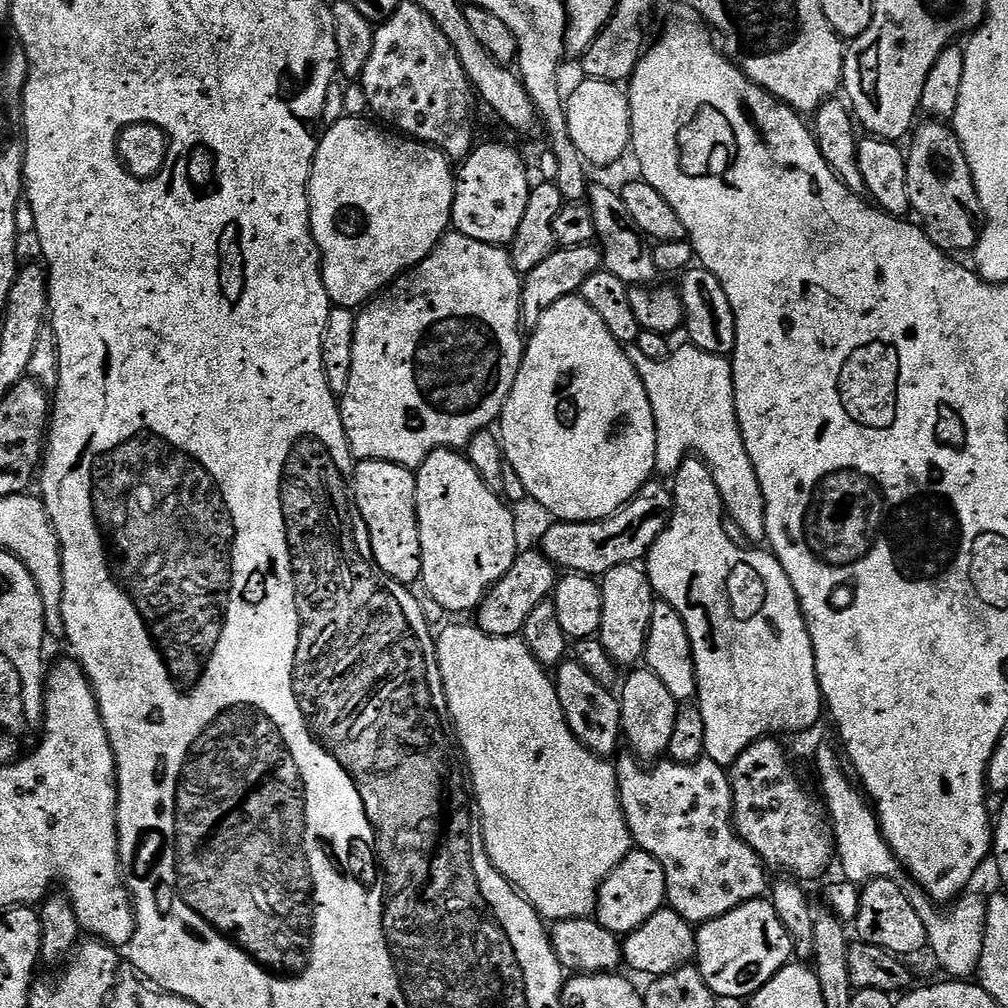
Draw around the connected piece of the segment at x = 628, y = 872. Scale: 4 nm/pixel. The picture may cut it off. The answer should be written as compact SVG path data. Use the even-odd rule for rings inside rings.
M633 850L600 884L594 918L603 928L623 938L638 930L638 926L642 926L648 918L654 918L654 914L665 907L667 899L666 874L658 858L654 858L649 852Z

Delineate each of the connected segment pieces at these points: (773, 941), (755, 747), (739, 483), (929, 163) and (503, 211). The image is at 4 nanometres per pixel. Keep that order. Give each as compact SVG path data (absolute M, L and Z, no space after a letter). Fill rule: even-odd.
M768 898L746 902L718 918L707 920L696 928L695 967L699 968L706 986L710 986L712 993L721 1001L747 1001L755 992L762 990L762 986L766 986L766 982L770 982L770 978L774 978L778 970L785 968L793 956L794 949L790 934L786 926L782 926L782 918L778 918L772 901Z
M776 738L756 740L732 763L734 827L773 873L809 882L818 879L831 864L833 867L836 840L821 801L804 789L780 742Z
M635 346L627 349L634 370L642 378L646 386L646 394L650 398L650 406L654 410L656 423L656 472L661 477L675 476L678 466L686 458L686 454L695 453L705 460L714 474L714 482L718 482L720 497L724 503L724 511L738 527L744 531L745 541L763 541L766 537L766 510L762 498L762 486L758 486L758 474L754 474L754 466L750 462L750 454L746 454L746 442L742 438L742 430L736 417L734 402L734 382L732 366L725 357L715 356L695 346L677 347L672 355L662 362L654 362L642 354Z
M921 123L915 129L914 135L911 137L911 140L913 139L912 149L909 147L906 152L908 157L908 189L910 190L912 212L915 215L920 215L918 217L919 223L928 233L933 244L937 244L943 252L949 254L960 254L956 252L971 253L982 233L982 213L978 190L970 170L970 162L966 162L966 154L962 150L960 140L947 123L928 123L932 124L922 125L923 123Z
M510 145L473 147L458 168L451 227L478 242L511 245L526 212L529 191L528 168Z

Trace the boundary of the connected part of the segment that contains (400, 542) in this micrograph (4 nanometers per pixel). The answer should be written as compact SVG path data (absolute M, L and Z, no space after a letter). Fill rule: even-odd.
M359 461L354 468L354 503L362 521L363 531L370 534L376 565L399 584L415 585L420 580L422 570L415 471L398 466L394 462Z

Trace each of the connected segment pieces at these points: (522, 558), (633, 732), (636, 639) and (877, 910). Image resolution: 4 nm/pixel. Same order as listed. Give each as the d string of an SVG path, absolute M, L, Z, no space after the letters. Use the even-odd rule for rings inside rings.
M539 550L521 551L512 563L510 571L488 591L488 595L480 603L475 613L475 616L477 615L475 623L491 636L519 637L526 626L526 618L530 618L531 612L556 591L557 579L556 565L551 564L543 552Z
M646 666L637 667L623 677L622 687L618 692L620 713L622 714L622 736L629 744L631 755L641 762L656 762L667 753L670 740L674 738L674 722L678 718L681 705L666 690L662 678Z
M636 564L614 566L602 577L602 622L598 639L606 646L606 654L614 658L618 666L636 666L644 659L644 647L648 641L651 614L658 599L648 581L647 571Z
M871 880L860 888L860 906L854 921L854 927L861 941L873 944L893 956L909 958L915 952L924 952L928 946L926 926L914 910L912 899L907 891L899 888L896 880Z

